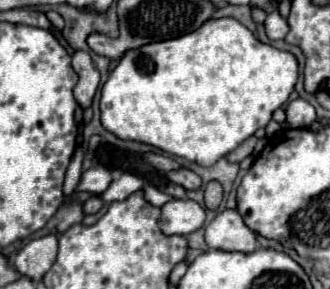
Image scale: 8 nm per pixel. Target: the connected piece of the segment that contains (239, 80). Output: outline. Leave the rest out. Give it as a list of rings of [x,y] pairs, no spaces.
[[[213,18],[191,34],[125,52],[103,84],[101,122],[123,140],[143,142],[199,166],[211,166],[253,136],[257,128],[269,124],[273,112],[289,100],[297,76],[299,62],[291,52],[259,42],[249,28],[233,18]]]

